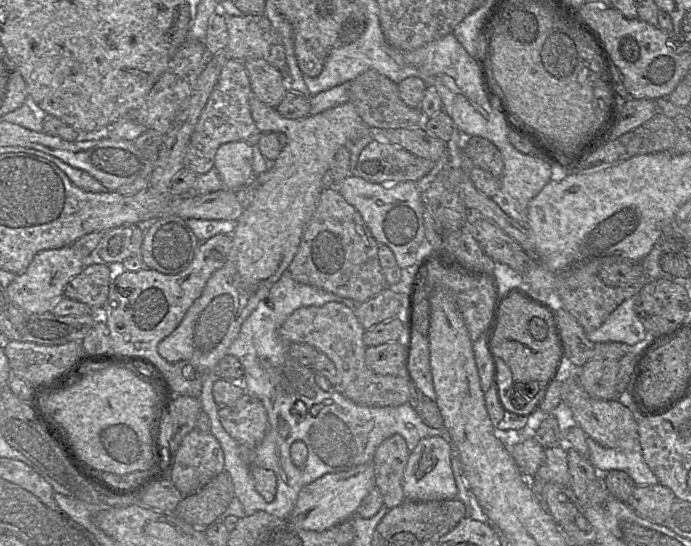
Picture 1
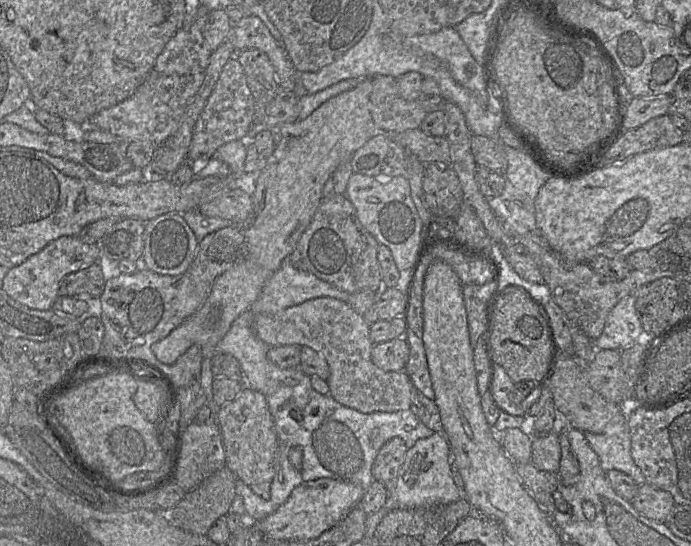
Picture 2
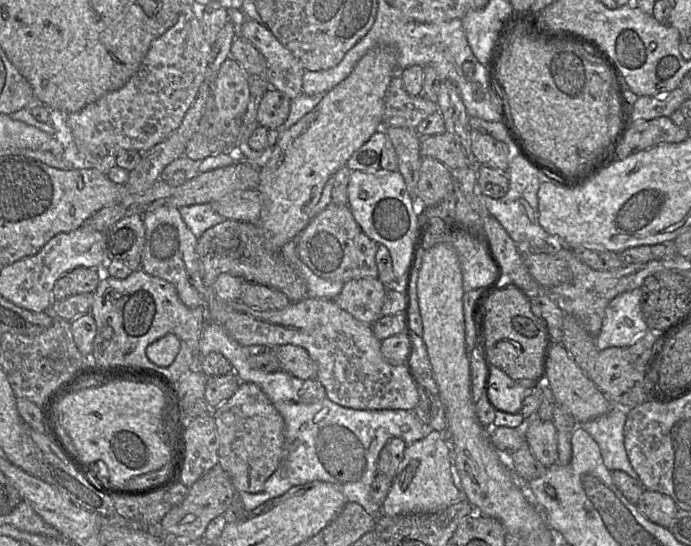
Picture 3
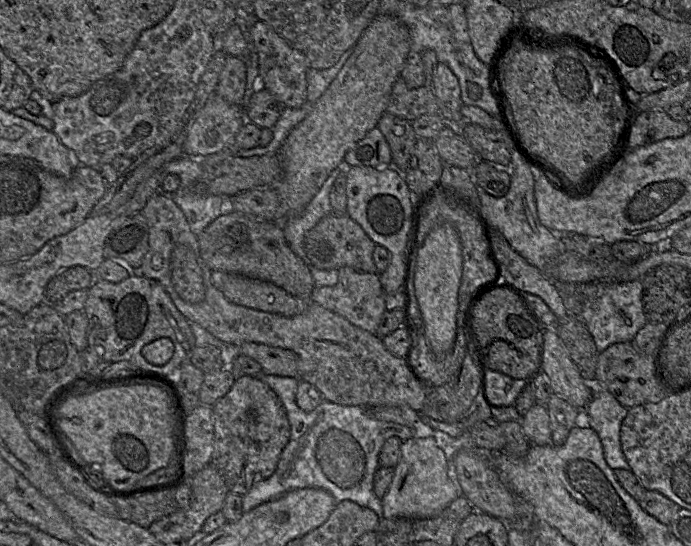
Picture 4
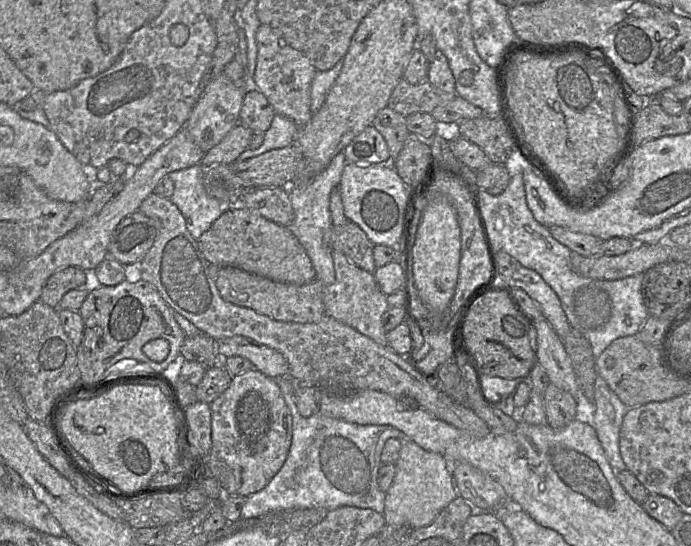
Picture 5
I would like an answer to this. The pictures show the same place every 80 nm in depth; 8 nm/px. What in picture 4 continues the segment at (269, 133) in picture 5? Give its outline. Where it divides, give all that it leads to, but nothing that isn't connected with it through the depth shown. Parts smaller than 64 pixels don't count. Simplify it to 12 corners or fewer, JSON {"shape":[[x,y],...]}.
{"shape":[[286,107],[273,126],[273,138],[264,147],[240,150],[242,158],[278,153],[290,131],[312,109]]}

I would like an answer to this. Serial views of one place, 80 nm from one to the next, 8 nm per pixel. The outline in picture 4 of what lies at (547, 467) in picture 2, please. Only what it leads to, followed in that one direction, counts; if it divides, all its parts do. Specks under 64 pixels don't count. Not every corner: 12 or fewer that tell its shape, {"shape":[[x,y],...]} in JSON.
{"shape":[[535,403],[519,424],[530,446],[551,444],[546,407]]}

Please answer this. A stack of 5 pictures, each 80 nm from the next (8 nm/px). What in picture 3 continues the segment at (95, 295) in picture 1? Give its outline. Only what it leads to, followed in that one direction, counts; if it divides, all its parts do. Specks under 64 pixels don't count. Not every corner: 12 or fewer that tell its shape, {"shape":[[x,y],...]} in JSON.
{"shape":[[77,267],[56,281],[53,300],[93,294],[96,269]]}

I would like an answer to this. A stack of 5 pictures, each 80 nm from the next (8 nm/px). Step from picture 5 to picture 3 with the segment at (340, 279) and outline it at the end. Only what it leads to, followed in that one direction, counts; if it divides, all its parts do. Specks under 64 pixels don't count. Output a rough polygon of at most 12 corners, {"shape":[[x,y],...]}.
{"shape":[[378,278],[345,282],[333,301],[372,325],[385,294]]}

